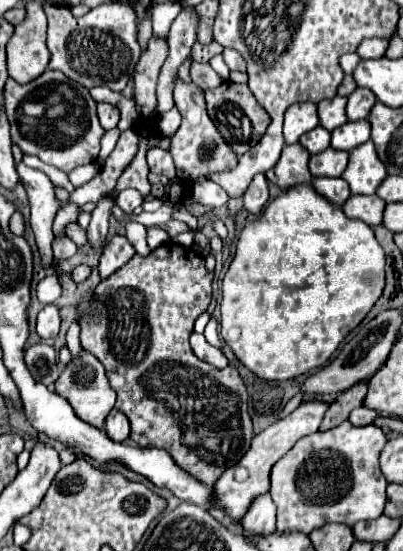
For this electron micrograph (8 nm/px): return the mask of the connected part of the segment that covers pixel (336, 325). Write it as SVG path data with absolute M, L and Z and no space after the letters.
M301 184L275 198L255 222L249 222L237 244L237 254L223 278L221 338L237 360L255 376L271 382L293 380L323 366L345 336L367 316L385 286L385 252L363 220L353 220L341 208L319 198L311 184Z

